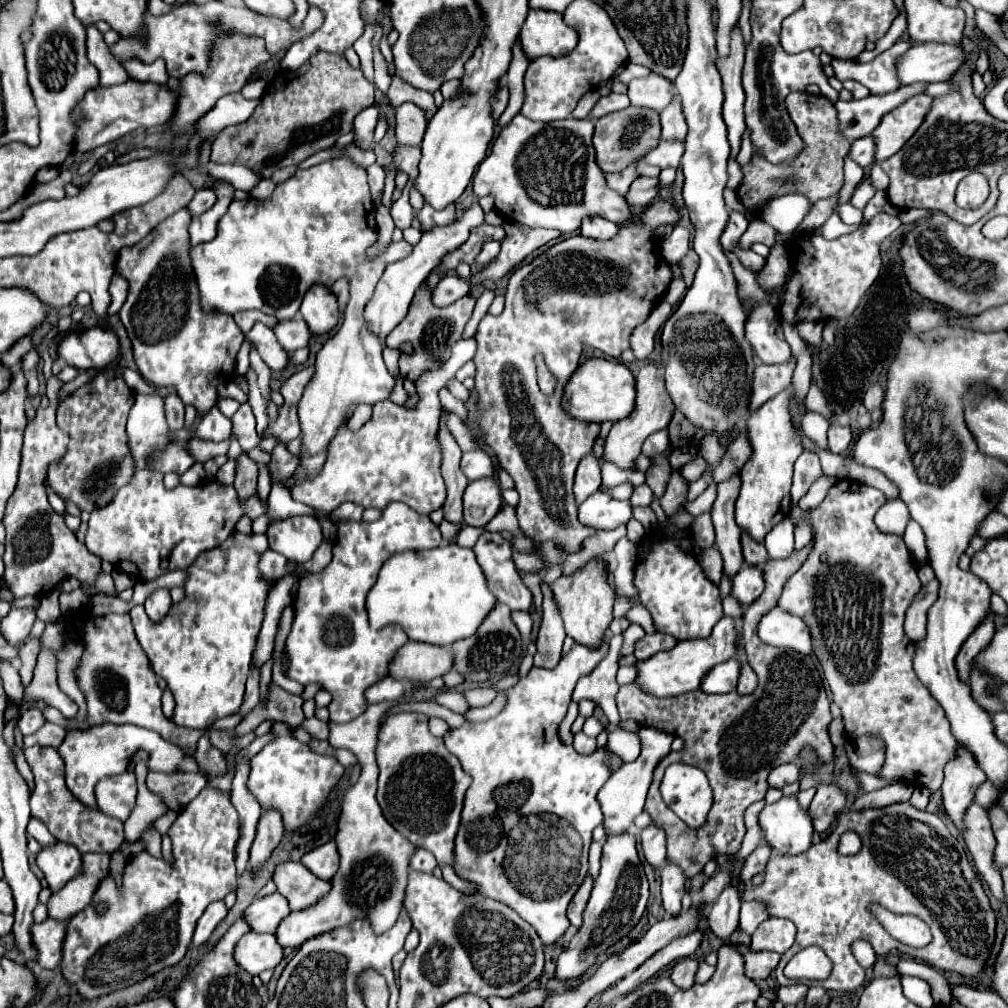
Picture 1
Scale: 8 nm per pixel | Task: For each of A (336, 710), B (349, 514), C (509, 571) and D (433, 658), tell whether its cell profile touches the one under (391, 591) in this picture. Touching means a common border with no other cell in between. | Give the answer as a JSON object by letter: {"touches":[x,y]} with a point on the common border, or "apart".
{"A":{"touches":[376,581]},"B":"apart","C":{"touches":[484,575]},"D":{"touches":[429,643]}}

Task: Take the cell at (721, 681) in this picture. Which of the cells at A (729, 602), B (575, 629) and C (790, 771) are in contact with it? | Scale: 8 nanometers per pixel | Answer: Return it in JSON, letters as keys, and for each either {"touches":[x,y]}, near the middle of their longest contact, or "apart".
{"A":"apart","B":"apart","C":"apart"}

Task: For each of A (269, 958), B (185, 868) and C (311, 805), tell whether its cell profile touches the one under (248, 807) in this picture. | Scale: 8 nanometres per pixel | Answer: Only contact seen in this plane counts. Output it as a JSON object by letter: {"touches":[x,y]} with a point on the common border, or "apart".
{"A":"apart","B":{"touches":[239,832]},"C":{"touches":[251,789]}}

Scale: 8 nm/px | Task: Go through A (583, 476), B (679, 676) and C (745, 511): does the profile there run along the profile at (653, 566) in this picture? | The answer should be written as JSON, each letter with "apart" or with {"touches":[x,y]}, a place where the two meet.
{"A":"apart","B":{"touches":[702,638]},"C":"apart"}

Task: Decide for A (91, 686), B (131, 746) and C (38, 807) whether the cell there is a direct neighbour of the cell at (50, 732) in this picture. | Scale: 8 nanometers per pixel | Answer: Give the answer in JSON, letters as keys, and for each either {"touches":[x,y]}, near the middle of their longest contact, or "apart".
{"A":"apart","B":{"touches":[63,738]},"C":{"touches":[41,745]}}

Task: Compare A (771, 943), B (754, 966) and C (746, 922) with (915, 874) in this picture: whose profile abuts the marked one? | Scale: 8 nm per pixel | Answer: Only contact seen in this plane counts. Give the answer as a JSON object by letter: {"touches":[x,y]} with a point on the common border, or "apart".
{"A":{"touches":[794,926]},"B":{"touches":[778,962]},"C":{"touches":[758,903]}}

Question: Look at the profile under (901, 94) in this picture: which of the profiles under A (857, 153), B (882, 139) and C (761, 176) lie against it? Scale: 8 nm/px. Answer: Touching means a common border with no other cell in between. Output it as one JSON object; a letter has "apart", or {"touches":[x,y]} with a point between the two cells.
{"A":{"touches":[860,137]},"B":{"touches":[894,108]},"C":{"touches":[837,124]}}

